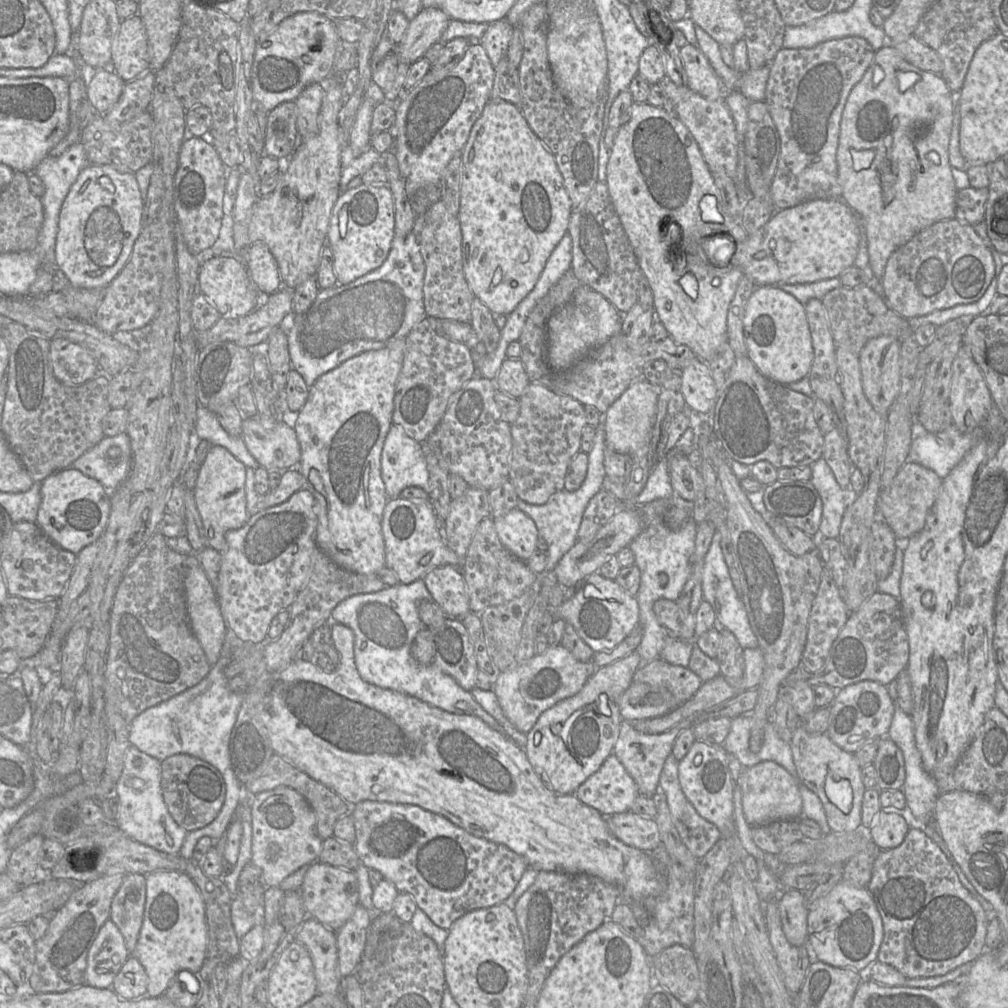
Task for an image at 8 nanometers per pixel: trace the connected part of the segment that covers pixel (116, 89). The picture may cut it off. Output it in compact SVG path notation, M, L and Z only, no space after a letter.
M94 70L86 91L97 114L104 115L118 101L124 85L125 82L113 70Z

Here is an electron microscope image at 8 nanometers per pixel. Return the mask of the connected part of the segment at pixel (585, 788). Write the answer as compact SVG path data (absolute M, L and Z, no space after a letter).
M609 755L600 769L581 784L574 795L605 817L630 811L639 790L620 760Z

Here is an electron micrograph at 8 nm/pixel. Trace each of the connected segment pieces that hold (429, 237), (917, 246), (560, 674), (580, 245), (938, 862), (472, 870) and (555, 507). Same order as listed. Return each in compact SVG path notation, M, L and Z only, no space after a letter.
M439 200L416 216L412 232L418 241L426 268L423 291L427 317L471 323L471 308L475 296L464 276L462 233L458 217L452 215L444 202Z
M956 218L936 222L917 233L889 257L882 290L889 307L910 319L978 301L990 285L995 263L973 226Z
M561 644L550 645L544 653L501 672L492 691L506 718L517 730L527 734L544 711L577 694L596 669L592 660L581 662Z
M598 181L587 200L576 208L572 207L568 233L572 239L571 268L575 277L603 295L621 314L627 313L638 302L638 286L644 274L611 202L606 182Z
M909 829L899 846L880 852L874 862L867 889L883 923L884 936L877 959L893 966L907 979L944 975L959 966L972 963L986 950L989 916L962 885L943 851L921 829Z
M363 801L351 806L350 813L348 814L351 815L354 822L356 834L354 849L360 859L360 862L367 868L372 868L379 871L383 878L391 881L399 892L409 893L415 900L418 908L425 912L425 914L435 925L440 928L444 928L447 931L453 922L463 916L465 913L475 909L488 908L499 903L503 903L515 889L524 871L530 868L523 856L513 852L507 846L503 844L497 844L483 838L478 838L453 824L446 818L424 810L418 806L392 804L387 802Z
M602 420L602 423L596 427L593 446L591 451L588 453L588 469L586 478L578 490L569 492L562 489L550 496L548 501L543 505L529 504L518 497L517 507L534 521L540 537L542 537L548 544L548 550L546 551L547 564L540 575L553 572L559 560L576 543L577 533L584 511L590 499L602 489L603 480L606 476L604 468L605 448L605 431Z

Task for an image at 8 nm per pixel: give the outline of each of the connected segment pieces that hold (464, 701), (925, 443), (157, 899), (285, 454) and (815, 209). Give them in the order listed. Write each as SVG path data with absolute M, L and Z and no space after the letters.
M423 579L366 594L353 595L332 611L330 623L343 624L355 635L354 659L360 677L374 686L415 697L443 711L479 717L492 729L505 733L498 722L449 675L436 666L421 665L411 656L411 645L423 626L416 606L418 600L433 601Z
M953 424L938 433L917 431L911 442L908 461L934 471L943 479L977 441L985 437L979 430L962 433Z
M157 870L146 875L143 923L132 955L147 972L147 994L164 995L172 979L182 970L199 973L206 959L207 944L205 903L190 876L177 870Z
M259 415L245 417L241 437L260 466L269 469L299 470L301 450L296 431L283 420L266 429Z
M818 199L800 203L794 207L776 210L768 222L754 234L748 235L743 242L734 242L735 252L730 262L740 268L756 286L772 286L776 284L806 284L825 279L839 277L846 269L854 265L859 248L859 229L856 224L856 215L842 199Z

